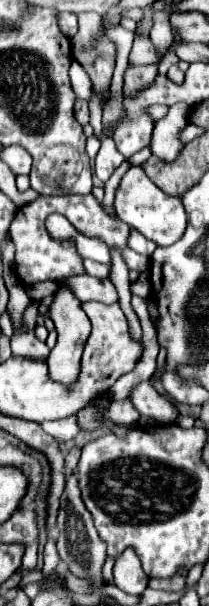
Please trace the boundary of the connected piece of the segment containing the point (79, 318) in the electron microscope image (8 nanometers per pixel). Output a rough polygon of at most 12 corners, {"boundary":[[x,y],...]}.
{"boundary":[[60,279],[50,305],[58,343],[50,377],[70,385],[80,373],[90,321]]}

